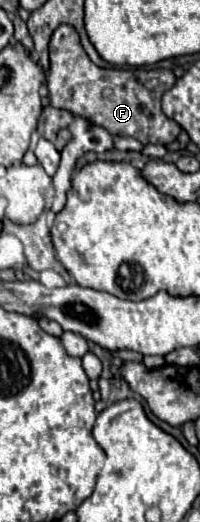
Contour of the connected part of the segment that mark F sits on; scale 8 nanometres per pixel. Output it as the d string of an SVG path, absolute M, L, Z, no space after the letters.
M60 25L50 39L50 75L46 79L46 85L50 91L52 107L66 109L76 117L84 117L92 125L104 127L110 135L134 137L144 145L148 145L148 143L168 145L172 141L176 141L182 127L178 123L170 121L160 109L160 97L164 95L164 91L168 91L174 85L174 81L176 81L176 77L170 69L100 69L100 67L96 67L84 53L84 49L80 47L78 33L74 33L74 29L70 29L70 25Z

